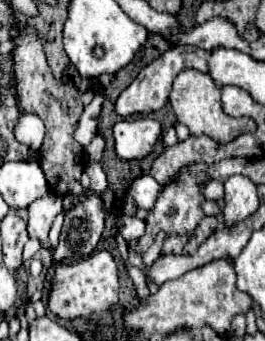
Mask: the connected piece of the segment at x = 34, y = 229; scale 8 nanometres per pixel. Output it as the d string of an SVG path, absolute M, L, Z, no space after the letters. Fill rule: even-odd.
M85 189L84 193L81 195L79 202L70 207L68 210L61 205L61 197L49 197L49 195L45 195L45 197L41 197L41 199L37 199L37 201L33 201L31 205L29 205L29 221L27 221L27 231L29 231L29 235L31 237L35 237L35 239L39 239L41 241L41 245L47 249L49 247L49 239L47 239L47 235L49 235L49 227L51 227L51 221L53 221L53 217L57 215L57 213L67 213L67 211L75 209L79 203L85 201L87 197L87 189Z

